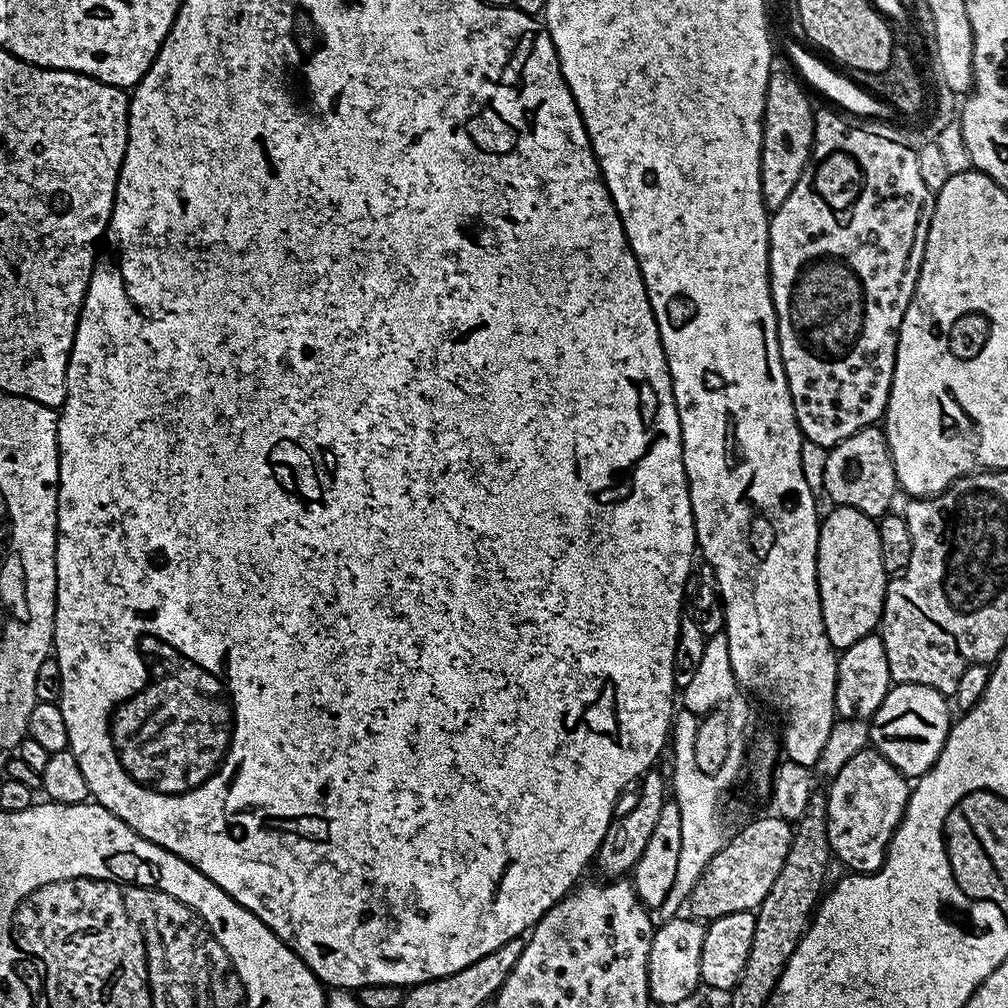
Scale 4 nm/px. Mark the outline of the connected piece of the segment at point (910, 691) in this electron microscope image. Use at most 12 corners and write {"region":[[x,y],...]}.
{"region":[[893,684],[868,739],[898,771],[936,764],[954,716],[938,690]]}

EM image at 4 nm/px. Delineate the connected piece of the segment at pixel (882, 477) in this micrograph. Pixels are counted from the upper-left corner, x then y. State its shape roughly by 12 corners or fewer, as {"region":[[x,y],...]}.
{"region":[[883,427],[828,449],[823,495],[879,518],[898,485]]}

